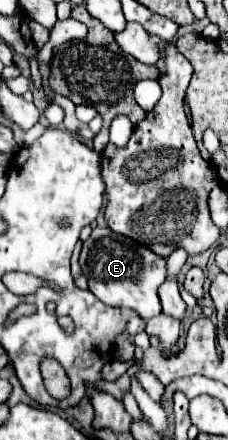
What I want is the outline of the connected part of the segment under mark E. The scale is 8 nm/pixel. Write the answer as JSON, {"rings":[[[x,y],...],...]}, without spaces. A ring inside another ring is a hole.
{"rings":[[[107,227],[93,229],[91,237],[83,243],[81,269],[89,281],[89,289],[97,299],[111,307],[127,307],[133,309],[143,321],[161,313],[159,301],[159,285],[167,279],[167,265],[161,255],[155,255],[149,247],[135,243],[129,237],[121,237]]]}

